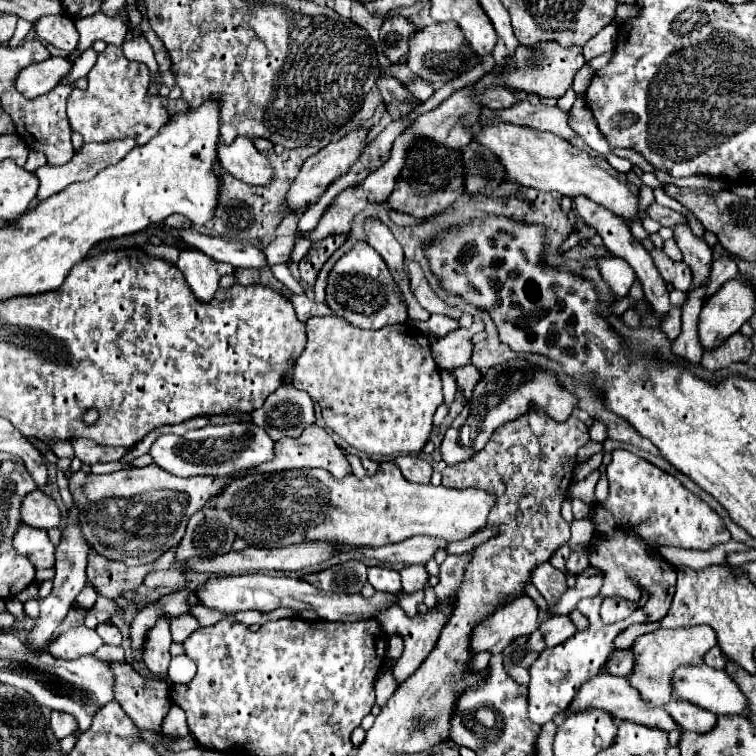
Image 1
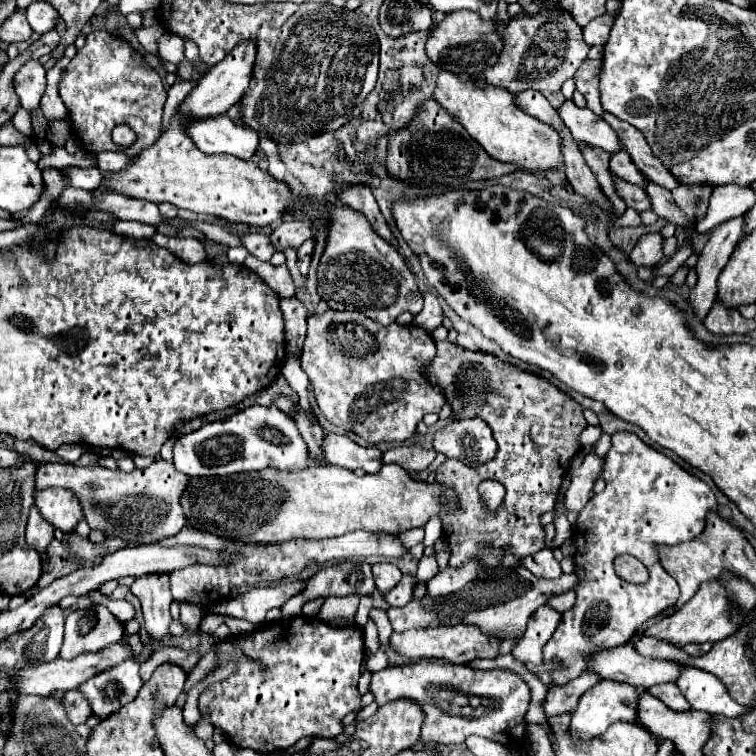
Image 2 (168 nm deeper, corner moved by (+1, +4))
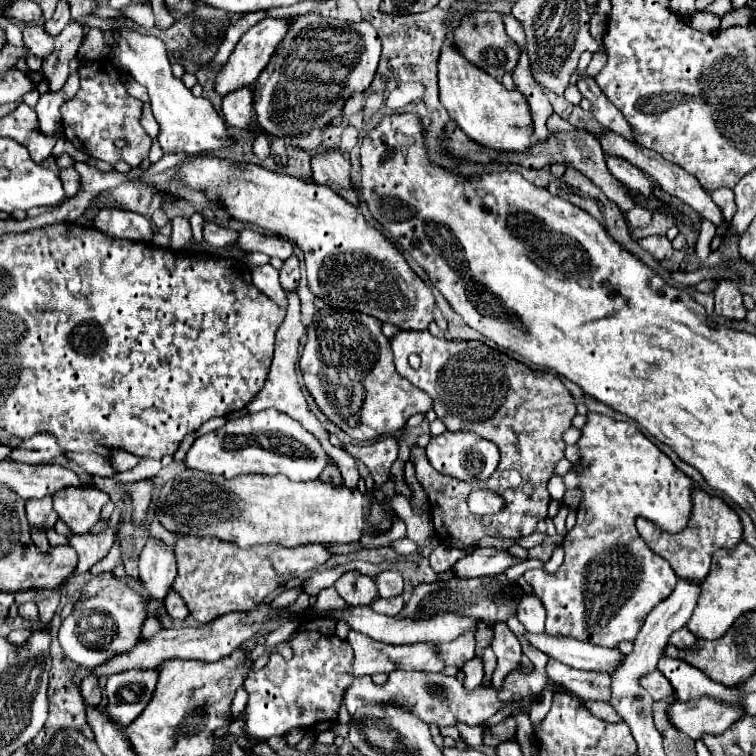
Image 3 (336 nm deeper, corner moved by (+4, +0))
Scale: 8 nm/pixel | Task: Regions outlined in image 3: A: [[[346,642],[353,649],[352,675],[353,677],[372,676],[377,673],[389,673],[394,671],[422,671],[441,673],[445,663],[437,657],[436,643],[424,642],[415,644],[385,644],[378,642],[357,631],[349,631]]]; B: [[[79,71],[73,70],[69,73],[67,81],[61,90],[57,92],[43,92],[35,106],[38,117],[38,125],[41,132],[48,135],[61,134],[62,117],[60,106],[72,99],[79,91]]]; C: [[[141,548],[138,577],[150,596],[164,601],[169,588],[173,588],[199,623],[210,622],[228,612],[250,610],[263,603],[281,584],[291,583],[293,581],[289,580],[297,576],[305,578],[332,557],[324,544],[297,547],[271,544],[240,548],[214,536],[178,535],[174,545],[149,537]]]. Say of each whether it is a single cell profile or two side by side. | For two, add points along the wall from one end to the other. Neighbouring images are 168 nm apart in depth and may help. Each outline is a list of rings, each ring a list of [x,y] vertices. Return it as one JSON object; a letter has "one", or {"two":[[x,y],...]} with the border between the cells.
{"A":"one","B":"one","C":{"two":[[174,545],[173,550],[177,569],[172,587]]}}

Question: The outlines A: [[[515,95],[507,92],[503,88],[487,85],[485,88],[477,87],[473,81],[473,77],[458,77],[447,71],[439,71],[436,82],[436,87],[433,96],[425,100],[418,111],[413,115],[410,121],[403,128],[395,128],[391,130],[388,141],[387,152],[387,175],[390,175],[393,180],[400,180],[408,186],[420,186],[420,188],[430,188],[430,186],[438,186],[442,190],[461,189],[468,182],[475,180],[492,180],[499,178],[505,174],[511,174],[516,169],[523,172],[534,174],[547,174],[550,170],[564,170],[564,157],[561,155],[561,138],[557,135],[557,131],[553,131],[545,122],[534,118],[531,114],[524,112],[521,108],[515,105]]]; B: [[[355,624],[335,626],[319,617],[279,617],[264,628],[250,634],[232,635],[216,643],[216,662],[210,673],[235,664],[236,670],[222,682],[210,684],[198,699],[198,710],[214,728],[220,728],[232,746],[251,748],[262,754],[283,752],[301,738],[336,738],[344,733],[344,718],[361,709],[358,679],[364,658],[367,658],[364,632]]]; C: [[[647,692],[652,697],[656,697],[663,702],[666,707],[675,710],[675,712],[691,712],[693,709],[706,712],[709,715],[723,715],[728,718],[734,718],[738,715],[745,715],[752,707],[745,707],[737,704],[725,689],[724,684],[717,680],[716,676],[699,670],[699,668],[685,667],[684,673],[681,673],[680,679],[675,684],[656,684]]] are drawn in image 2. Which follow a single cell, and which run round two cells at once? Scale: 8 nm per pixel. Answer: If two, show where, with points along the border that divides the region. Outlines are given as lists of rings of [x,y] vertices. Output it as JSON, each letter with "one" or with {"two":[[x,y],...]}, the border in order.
{"A":{"two":[[430,97],[435,99],[452,115],[489,156],[500,162],[514,163],[519,168]]},"B":"one","C":{"two":[[676,683],[684,696],[692,709]]}}

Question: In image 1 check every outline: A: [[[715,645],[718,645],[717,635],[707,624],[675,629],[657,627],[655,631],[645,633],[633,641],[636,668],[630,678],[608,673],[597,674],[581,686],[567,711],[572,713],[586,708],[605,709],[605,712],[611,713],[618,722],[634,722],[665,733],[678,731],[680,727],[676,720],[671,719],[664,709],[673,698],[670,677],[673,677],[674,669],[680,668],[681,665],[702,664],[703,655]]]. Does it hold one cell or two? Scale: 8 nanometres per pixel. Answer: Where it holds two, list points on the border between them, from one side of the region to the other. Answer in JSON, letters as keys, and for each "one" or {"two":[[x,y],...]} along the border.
{"A":{"two":[[629,678],[630,683],[646,700],[652,705],[663,707]]}}

